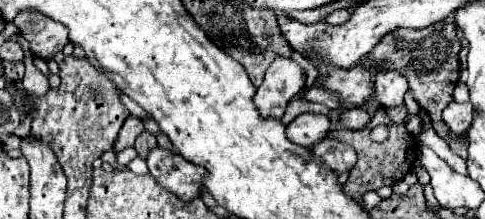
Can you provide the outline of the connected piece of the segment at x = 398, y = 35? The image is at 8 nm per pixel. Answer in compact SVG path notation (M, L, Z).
M442 20L442 22L436 22L436 24L432 24L428 28L420 28L420 30L396 28L396 32L390 32L388 36L384 36L380 40L380 44L376 44L372 48L372 52L368 52L366 60L370 60L378 72L380 72L380 68L396 68L402 76L406 76L406 80L410 84L410 94L420 104L420 108L424 108L432 116L434 130L450 144L452 152L466 158L468 144L462 138L456 138L448 130L448 126L444 126L444 122L440 120L442 118L440 114L452 102L454 86L460 80L458 52L460 52L460 40L456 36L456 24Z

